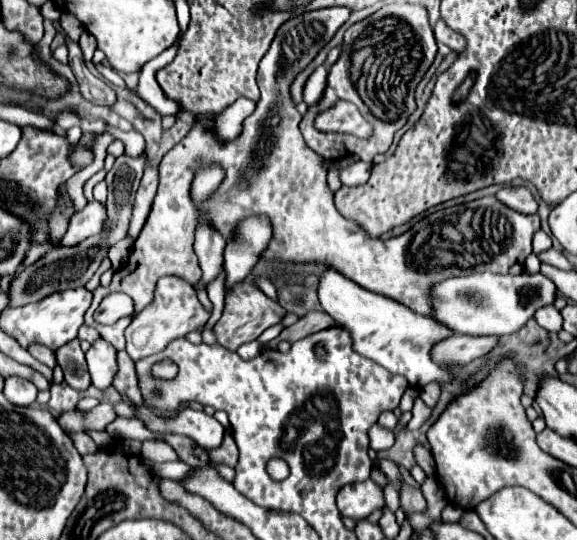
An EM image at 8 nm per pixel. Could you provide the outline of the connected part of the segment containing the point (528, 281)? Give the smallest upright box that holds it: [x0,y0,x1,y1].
[430,273,556,337]

